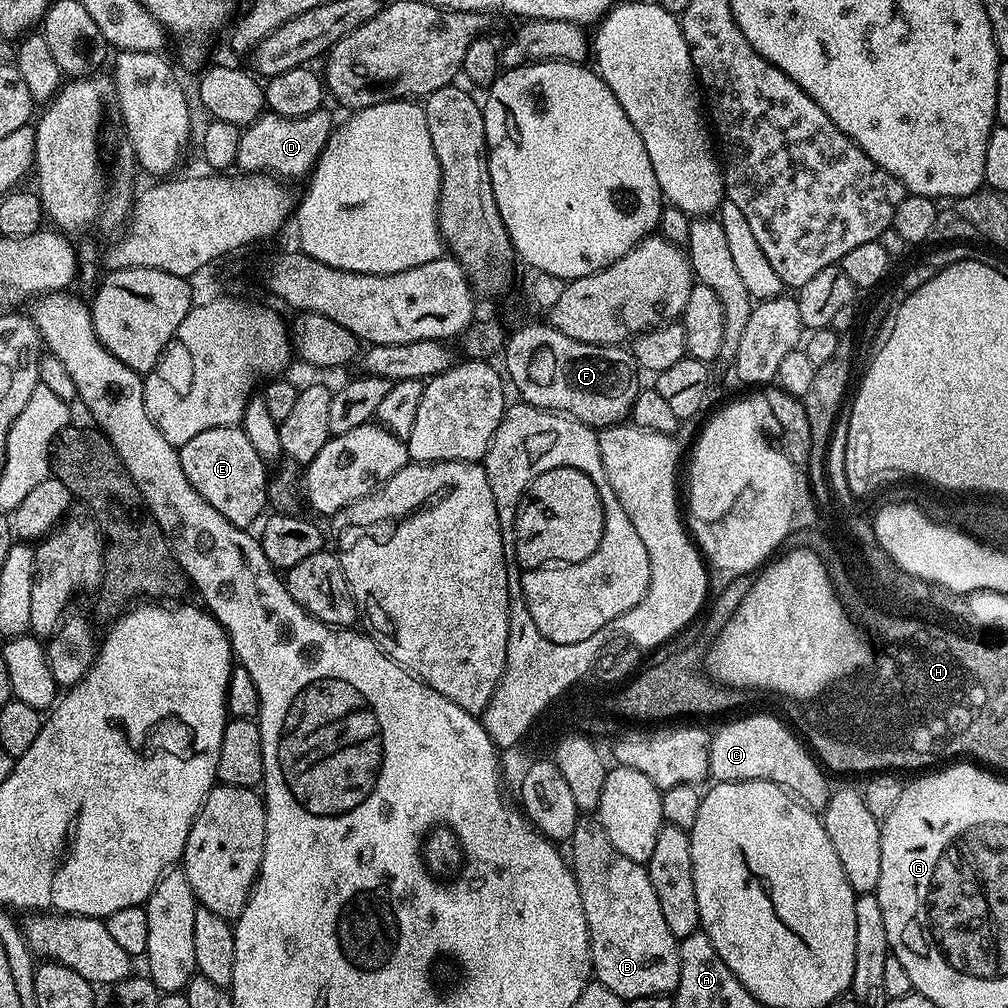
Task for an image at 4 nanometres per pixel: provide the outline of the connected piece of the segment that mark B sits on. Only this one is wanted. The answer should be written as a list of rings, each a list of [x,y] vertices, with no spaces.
[[[596,818],[577,822],[570,847],[570,867],[586,914],[595,979],[626,1002],[675,993],[680,982],[680,945],[662,918],[647,867],[619,852]]]

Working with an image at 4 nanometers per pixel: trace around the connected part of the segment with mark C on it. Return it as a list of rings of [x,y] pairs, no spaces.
[[[744,716],[741,720],[732,720],[720,733],[711,737],[708,746],[708,771],[716,782],[735,782],[738,780],[765,780],[774,782],[779,788],[799,800],[805,808],[820,814],[828,807],[829,777],[818,763],[815,755],[776,716]]]

